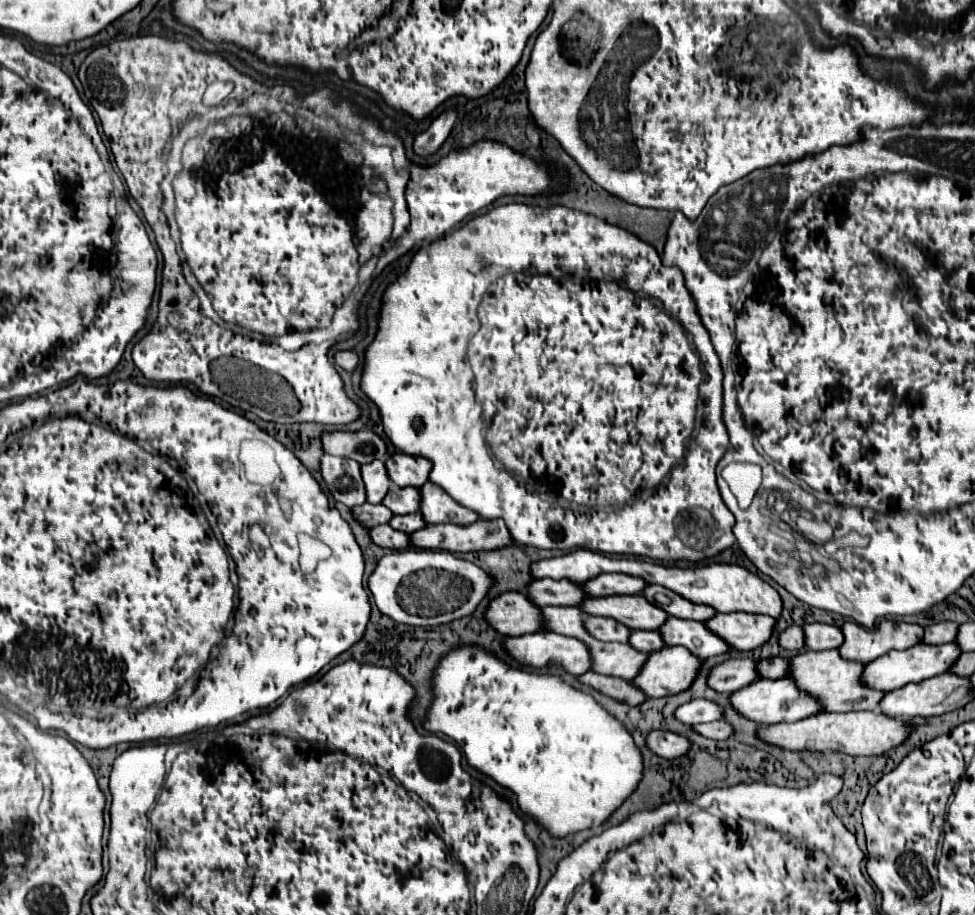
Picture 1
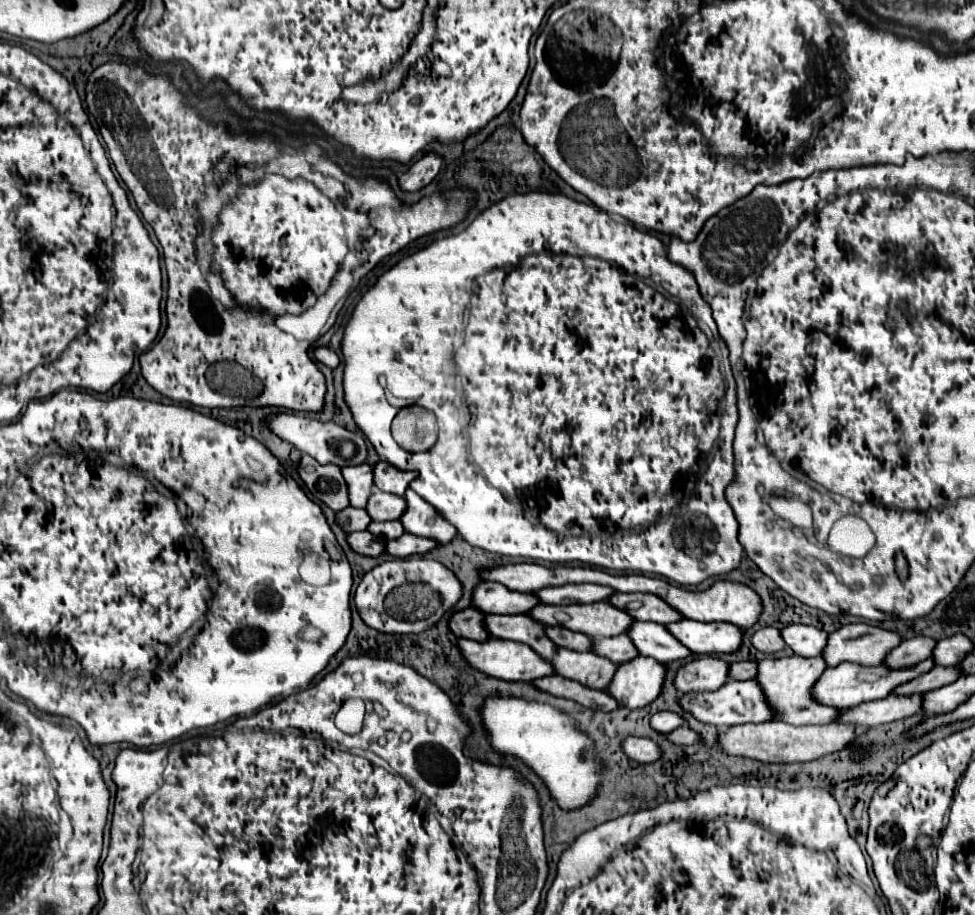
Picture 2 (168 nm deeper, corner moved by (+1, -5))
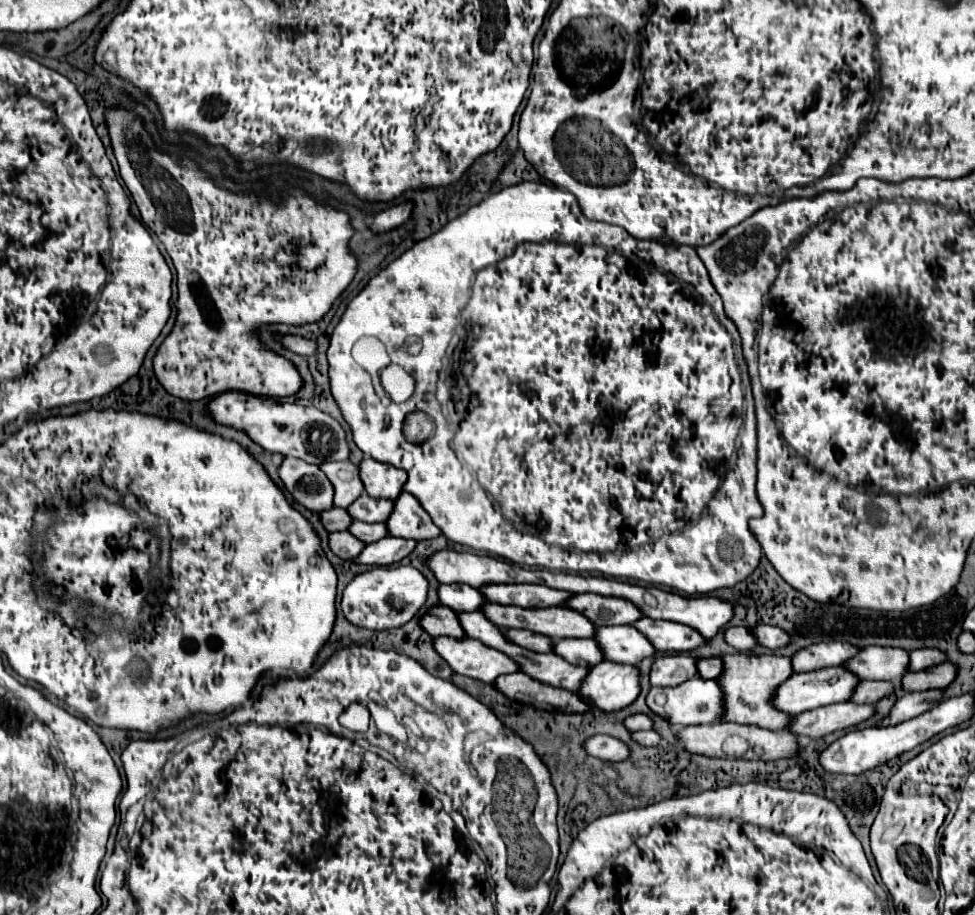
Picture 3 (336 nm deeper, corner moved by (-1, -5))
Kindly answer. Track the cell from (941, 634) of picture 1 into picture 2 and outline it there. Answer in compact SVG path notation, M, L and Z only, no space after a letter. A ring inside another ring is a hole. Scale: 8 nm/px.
M913 637L899 643L899 647L893 647L887 657L883 659L885 667L891 669L911 669L913 665L925 661L931 657L931 651L935 647L935 641L929 637Z

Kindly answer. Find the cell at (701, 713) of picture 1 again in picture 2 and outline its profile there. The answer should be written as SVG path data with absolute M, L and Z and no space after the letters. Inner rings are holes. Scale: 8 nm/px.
M659 711L659 713L651 715L649 723L651 723L651 727L653 727L657 733L669 733L669 731L681 727L685 721L683 721L681 715L677 715L677 713L671 713L671 711Z

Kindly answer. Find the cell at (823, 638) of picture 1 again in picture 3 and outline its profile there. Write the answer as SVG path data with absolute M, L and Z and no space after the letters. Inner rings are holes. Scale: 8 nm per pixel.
M759 625L757 629L753 629L753 633L757 635L759 645L769 647L769 649L781 649L781 647L789 647L791 643L791 635L775 625Z

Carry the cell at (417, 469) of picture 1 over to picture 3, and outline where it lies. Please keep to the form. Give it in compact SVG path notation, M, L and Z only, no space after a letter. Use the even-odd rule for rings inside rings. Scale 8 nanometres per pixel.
M365 457L359 465L361 479L365 483L365 491L371 497L387 497L387 499L397 499L399 493L403 491L403 485L407 481L405 471L395 469L393 465L375 461L371 457Z

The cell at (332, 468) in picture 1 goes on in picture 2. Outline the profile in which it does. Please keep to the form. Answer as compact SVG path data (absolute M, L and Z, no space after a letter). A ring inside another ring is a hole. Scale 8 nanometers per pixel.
M303 455L297 465L299 479L305 483L309 493L325 503L333 511L341 511L349 505L347 501L347 485L337 465L321 465L309 455Z

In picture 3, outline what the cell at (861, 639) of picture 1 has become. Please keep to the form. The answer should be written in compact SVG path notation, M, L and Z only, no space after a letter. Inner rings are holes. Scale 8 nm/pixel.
M821 641L813 647L805 647L793 655L793 671L815 671L833 665L843 665L859 653L859 647L849 641Z

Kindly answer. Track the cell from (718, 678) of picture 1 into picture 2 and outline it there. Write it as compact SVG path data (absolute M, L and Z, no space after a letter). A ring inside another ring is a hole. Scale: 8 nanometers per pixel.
M701 657L693 659L679 667L673 685L679 693L689 691L715 691L723 683L727 683L729 663L717 657Z

